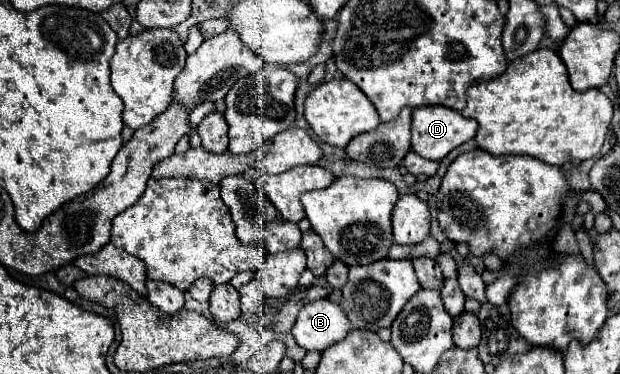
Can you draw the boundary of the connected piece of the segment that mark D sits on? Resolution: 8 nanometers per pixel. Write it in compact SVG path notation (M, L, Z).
M421 106L413 110L413 122L411 122L411 148L427 158L427 160L435 160L439 162L441 158L445 158L453 148L461 146L463 142L471 140L477 132L477 122L471 118L461 116L455 110L449 110L447 106Z

